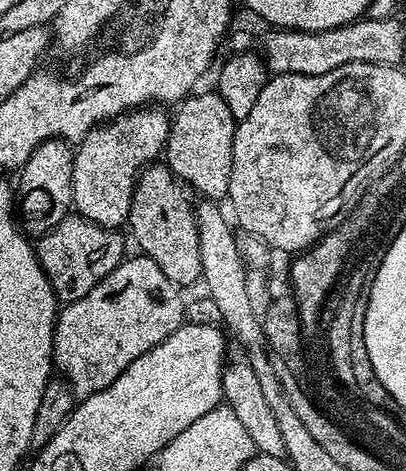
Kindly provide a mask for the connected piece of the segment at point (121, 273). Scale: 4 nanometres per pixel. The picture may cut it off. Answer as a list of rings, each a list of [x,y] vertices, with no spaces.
[[[136,255],[122,260],[111,274],[107,274],[107,278],[103,278],[103,282],[96,284],[83,298],[64,305],[57,313],[57,325],[53,331],[53,363],[56,371],[69,383],[74,397],[84,398],[111,386],[111,382],[115,382],[115,378],[119,378],[119,374],[123,374],[139,354],[147,354],[147,350],[162,344],[186,319],[186,301],[181,300],[177,293],[180,292],[178,285],[170,282],[167,274],[163,274],[149,256]]]

